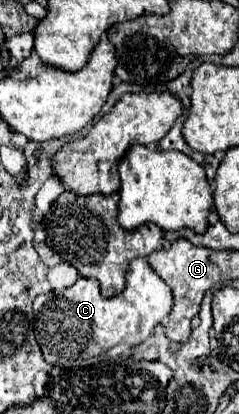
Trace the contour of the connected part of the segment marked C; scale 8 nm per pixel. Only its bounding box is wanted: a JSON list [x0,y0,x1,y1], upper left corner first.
[33,258,173,366]

